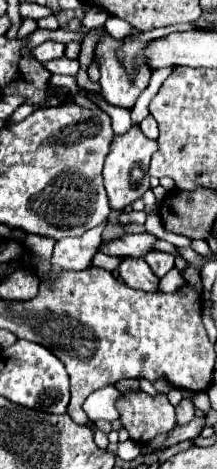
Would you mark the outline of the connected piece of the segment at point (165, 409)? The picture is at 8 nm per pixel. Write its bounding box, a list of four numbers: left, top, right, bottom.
[117,391,175,443]

